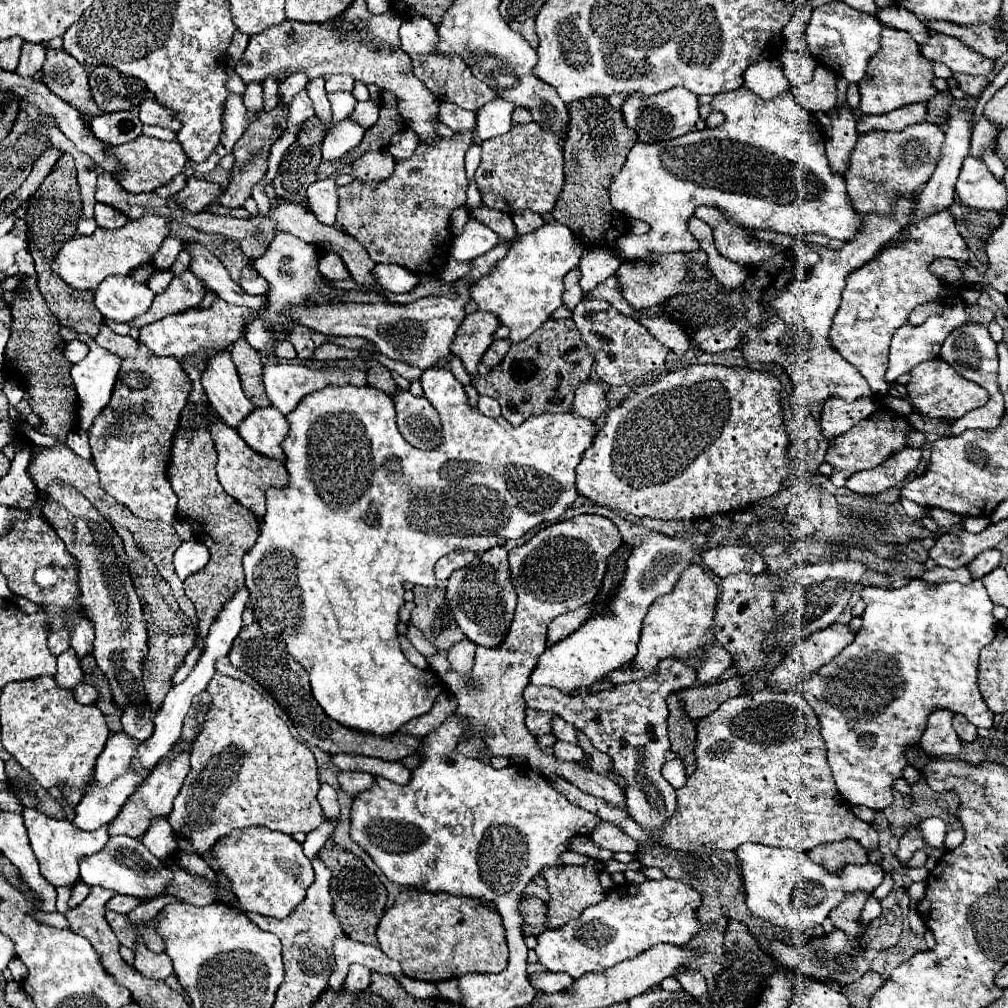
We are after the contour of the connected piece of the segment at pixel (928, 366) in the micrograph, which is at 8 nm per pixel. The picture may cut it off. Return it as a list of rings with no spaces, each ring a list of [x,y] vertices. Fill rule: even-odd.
[[[935,359],[935,361],[927,361],[927,363],[919,363],[913,371],[911,371],[911,379],[907,383],[907,395],[911,405],[925,417],[949,417],[949,419],[959,419],[963,417],[967,411],[983,407],[989,399],[987,391],[983,387],[979,387],[977,383],[967,381],[963,375],[959,375],[955,369],[951,369],[951,365],[943,363],[943,359]]]

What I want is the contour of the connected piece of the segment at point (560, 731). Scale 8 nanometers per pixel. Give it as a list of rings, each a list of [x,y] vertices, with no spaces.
[[[553,717],[551,719],[551,727],[553,727],[553,735],[561,741],[569,741],[569,743],[577,743],[577,737],[575,737],[575,725],[559,719],[559,717]]]

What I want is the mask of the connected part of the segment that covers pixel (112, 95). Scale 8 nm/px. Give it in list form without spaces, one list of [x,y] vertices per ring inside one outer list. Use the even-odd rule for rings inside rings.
[[[99,65],[89,75],[91,95],[99,109],[109,111],[135,111],[145,99],[147,87],[135,77],[125,77],[109,65]]]

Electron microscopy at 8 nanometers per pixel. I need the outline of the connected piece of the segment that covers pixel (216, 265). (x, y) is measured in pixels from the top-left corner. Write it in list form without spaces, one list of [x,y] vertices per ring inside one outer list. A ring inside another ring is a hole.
[[[187,243],[187,247],[191,251],[191,271],[223,301],[251,309],[261,309],[261,305],[267,303],[267,297],[263,295],[255,297],[243,293],[243,289],[229,277],[229,271],[223,267],[223,263],[213,253],[209,253],[207,247],[201,243]]]

